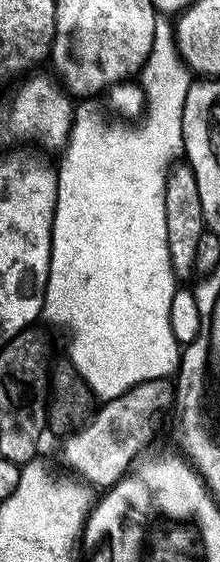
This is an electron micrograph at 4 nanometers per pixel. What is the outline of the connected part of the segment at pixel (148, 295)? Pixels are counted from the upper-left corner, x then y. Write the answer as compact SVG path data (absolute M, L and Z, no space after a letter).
M158 19L155 23L155 43L151 55L147 55L147 63L141 68L139 84L145 93L145 108L143 116L134 129L116 129L109 125L109 121L96 109L93 103L81 103L76 106L73 126L69 132L69 142L60 154L61 165L57 169L57 202L53 216L53 234L51 235L51 263L49 264L49 278L45 288L45 302L41 308L41 317L51 324L58 325L63 332L69 333L69 353L67 359L75 367L75 371L87 383L98 402L104 403L123 395L131 387L141 381L154 381L160 377L172 378L180 367L183 345L177 341L171 331L171 299L179 288L179 278L171 267L171 251L167 249L167 211L165 210L165 184L167 175L179 150L183 146L183 103L187 99L187 91L191 84L191 71L185 66L185 60L179 55L177 41L173 38L174 26L165 19Z

